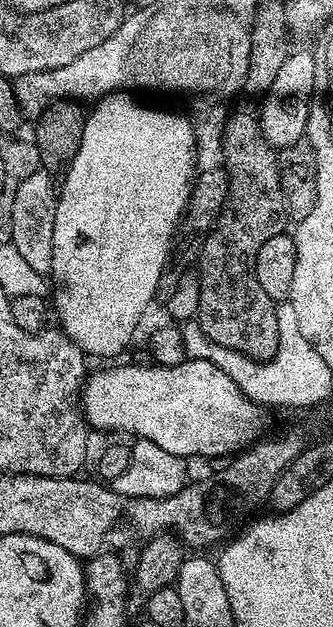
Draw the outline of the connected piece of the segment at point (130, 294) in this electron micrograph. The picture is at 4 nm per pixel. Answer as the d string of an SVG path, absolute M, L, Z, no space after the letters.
M109 94L95 105L93 112L89 111L84 118L82 142L74 154L72 161L66 165L63 173L64 185L61 183L56 197L56 213L54 214L54 258L50 280L56 283L52 292L51 303L54 305L54 316L60 319L59 327L63 335L72 340L80 351L92 356L116 356L128 348L148 303L156 296L156 287L164 276L164 267L168 264L168 255L172 252L172 239L176 236L176 227L181 227L182 217L187 213L188 200L192 196L192 181L196 166L196 132L193 121L187 116L179 116L176 112L167 112L164 108L147 108L136 100L131 100L128 94Z

